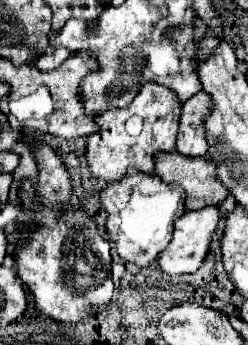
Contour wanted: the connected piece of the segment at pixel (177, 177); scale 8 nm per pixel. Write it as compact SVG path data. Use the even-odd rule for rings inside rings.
M178 151L172 153L156 153L156 175L164 183L178 183L186 191L186 209L202 209L208 205L220 205L228 189L216 179L216 171L206 163L206 157L184 157Z

